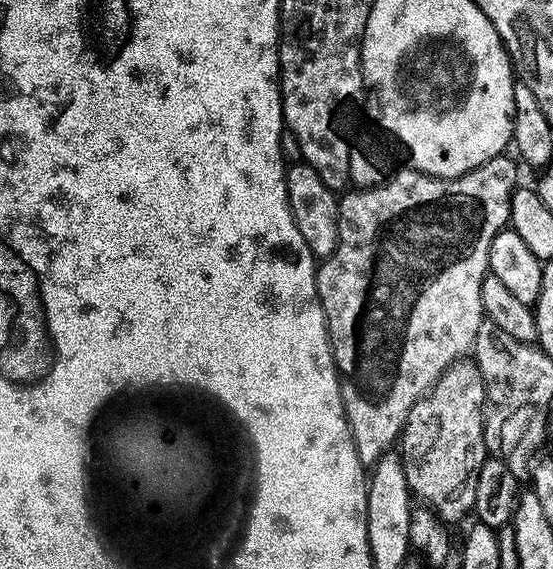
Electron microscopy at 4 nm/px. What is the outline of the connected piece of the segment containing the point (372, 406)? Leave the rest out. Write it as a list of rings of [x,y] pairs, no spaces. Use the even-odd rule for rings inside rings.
[[[510,155],[494,157],[488,163],[484,163],[482,168],[474,169],[464,177],[430,177],[416,168],[405,167],[406,169],[400,170],[398,174],[395,172],[393,175],[387,176],[381,185],[371,189],[355,188],[353,191],[341,194],[338,203],[338,225],[366,225],[366,229],[370,229],[370,233],[378,233],[378,245],[374,245],[374,285],[370,285],[370,297],[366,297],[366,313],[362,313],[362,357],[358,357],[355,361],[351,361],[351,359],[342,361],[342,365],[346,365],[346,369],[358,369],[358,373],[340,375],[340,377],[354,377],[354,381],[350,381],[350,389],[346,389],[346,396],[342,398],[342,406],[346,412],[346,422],[354,440],[356,455],[363,466],[373,467],[377,464],[379,459],[393,446],[390,444],[393,441],[395,444],[401,438],[402,428],[408,419],[408,411],[412,411],[414,404],[430,392],[430,388],[440,379],[442,372],[452,362],[463,360],[474,348],[474,340],[484,320],[480,291],[490,268],[488,263],[490,241],[500,229],[507,228],[510,219],[510,204],[520,185],[518,169],[514,166],[515,158],[511,157]],[[370,337],[382,337],[382,385],[378,385],[378,381],[374,381],[374,385],[370,385],[370,381],[366,379],[366,377],[370,377],[370,369],[374,369],[374,357],[370,357],[370,349],[374,349],[374,345],[370,345]]]

